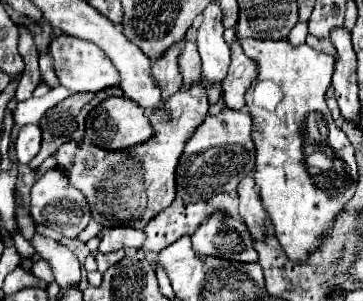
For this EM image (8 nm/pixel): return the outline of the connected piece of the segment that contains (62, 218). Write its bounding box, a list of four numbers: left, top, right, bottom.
[30,169,92,239]

